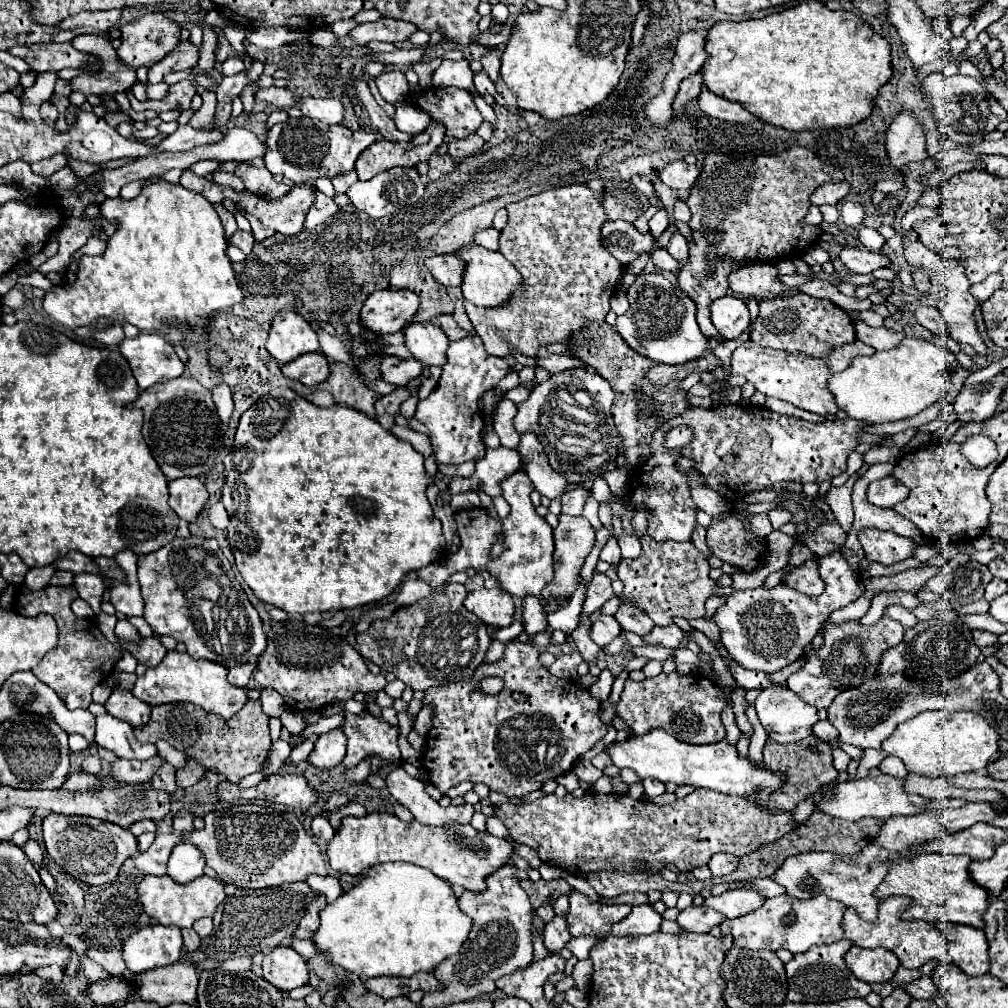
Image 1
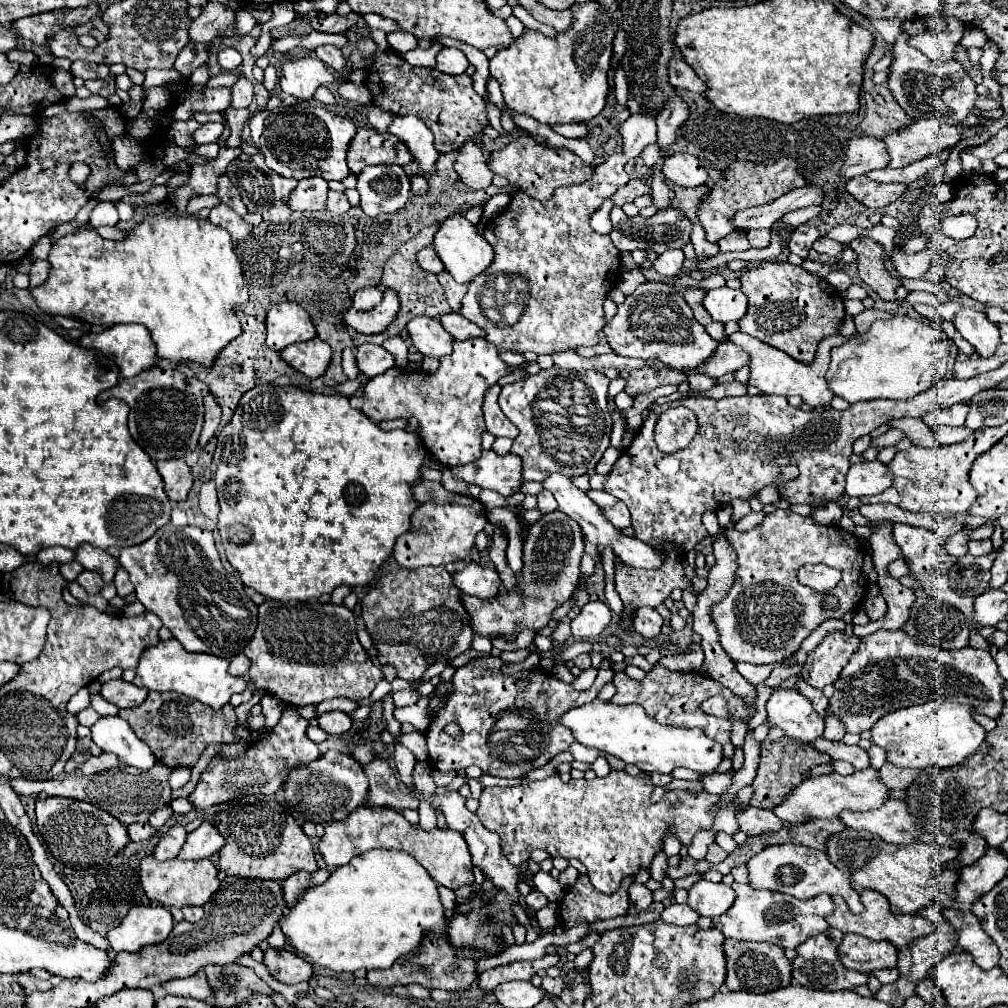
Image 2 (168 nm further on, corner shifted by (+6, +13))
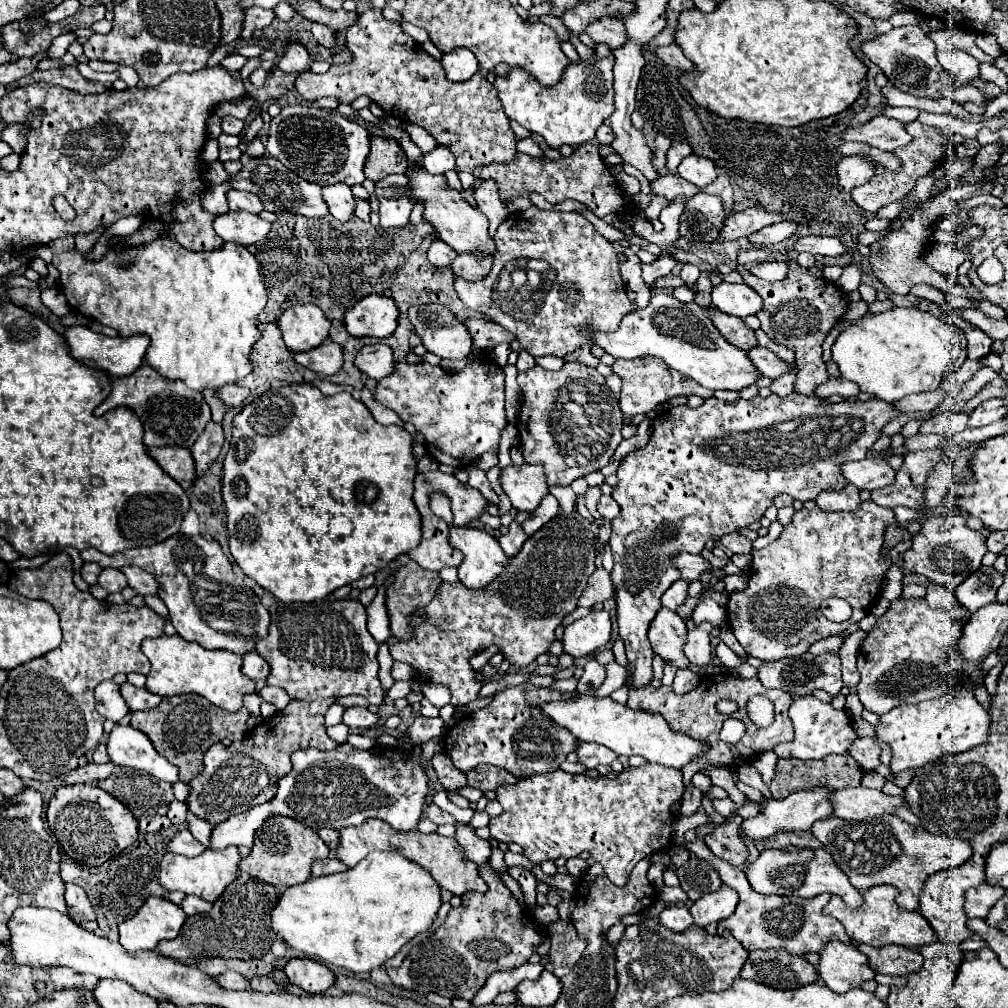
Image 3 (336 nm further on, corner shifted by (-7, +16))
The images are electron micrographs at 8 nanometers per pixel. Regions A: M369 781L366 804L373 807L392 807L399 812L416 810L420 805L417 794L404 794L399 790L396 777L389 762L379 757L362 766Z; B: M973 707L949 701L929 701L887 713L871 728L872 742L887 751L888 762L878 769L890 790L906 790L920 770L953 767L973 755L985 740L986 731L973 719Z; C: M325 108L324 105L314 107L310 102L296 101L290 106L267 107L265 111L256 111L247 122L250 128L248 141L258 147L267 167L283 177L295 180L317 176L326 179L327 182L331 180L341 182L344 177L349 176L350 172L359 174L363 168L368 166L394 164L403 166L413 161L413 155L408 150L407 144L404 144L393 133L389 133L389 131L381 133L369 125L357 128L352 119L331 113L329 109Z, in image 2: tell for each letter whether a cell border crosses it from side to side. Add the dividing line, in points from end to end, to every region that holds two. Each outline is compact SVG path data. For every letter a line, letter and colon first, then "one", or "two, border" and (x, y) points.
A: one
B: two, border (887, 762), (892, 762), (901, 767), (913, 767), (918, 771)
C: two, border (357, 128), (349, 141), (346, 151), (346, 165), (350, 171)

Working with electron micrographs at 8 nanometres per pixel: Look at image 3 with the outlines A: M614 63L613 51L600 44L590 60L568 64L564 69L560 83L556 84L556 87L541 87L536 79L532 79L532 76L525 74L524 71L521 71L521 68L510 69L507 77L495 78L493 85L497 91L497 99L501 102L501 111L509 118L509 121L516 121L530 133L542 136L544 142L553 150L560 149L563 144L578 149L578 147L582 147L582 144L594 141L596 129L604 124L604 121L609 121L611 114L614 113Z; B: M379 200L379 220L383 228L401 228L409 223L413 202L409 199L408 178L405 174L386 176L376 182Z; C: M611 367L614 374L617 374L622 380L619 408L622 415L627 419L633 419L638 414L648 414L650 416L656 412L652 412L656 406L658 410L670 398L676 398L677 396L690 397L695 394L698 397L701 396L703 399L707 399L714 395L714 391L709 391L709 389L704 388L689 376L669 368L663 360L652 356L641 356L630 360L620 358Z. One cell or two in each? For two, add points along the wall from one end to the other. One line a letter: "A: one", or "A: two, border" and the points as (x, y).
A: one
B: one
C: one

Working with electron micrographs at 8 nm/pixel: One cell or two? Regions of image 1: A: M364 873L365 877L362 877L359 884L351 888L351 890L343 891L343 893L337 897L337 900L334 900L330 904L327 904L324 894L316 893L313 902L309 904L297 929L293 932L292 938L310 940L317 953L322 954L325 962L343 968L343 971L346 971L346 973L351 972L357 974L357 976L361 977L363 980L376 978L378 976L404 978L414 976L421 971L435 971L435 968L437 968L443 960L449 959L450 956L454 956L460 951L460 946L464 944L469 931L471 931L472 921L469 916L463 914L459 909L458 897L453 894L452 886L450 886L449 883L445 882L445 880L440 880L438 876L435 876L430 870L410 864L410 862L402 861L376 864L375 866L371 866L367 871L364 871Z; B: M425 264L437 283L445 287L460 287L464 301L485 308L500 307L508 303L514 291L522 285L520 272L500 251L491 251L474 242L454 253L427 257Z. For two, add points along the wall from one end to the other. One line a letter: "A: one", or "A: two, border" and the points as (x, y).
A: two, border (327, 905), (318, 913), (318, 926), (311, 934), (310, 939)
B: two, border (455, 253), (464, 264), (460, 287)

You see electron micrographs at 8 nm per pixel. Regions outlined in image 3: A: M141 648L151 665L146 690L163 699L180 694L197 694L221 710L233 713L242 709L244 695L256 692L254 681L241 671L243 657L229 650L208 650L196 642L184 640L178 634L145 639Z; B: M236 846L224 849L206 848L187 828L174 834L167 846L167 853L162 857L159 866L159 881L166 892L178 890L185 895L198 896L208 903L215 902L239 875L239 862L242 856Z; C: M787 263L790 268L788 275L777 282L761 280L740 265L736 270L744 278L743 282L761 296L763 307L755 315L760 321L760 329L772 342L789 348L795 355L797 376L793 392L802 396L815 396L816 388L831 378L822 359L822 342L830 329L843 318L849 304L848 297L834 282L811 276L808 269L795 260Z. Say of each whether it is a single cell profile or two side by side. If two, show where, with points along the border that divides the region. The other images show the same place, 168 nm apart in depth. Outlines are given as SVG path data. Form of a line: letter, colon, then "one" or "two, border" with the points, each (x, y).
A: one
B: two, border (207, 849), (193, 856), (186, 856), (172, 851), (167, 852)
C: one

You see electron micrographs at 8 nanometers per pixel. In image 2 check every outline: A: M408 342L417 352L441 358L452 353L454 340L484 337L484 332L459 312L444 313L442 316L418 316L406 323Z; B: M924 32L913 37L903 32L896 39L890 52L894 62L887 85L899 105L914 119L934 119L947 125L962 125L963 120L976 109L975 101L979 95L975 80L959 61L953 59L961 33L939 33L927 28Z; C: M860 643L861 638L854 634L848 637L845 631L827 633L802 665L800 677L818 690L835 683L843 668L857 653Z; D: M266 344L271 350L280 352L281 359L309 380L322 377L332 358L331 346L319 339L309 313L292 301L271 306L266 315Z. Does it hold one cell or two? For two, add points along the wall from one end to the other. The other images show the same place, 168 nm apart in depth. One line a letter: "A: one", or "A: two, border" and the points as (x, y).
A: two, border (439, 316), (440, 324), (454, 339)
B: two, border (908, 36), (907, 41), (934, 62), (942, 62), (952, 58)
C: one
D: two, border (315, 336), (306, 341), (294, 342), (279, 351)

